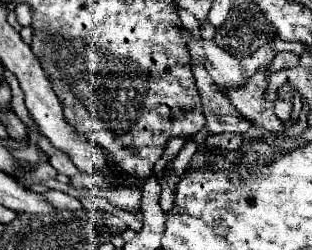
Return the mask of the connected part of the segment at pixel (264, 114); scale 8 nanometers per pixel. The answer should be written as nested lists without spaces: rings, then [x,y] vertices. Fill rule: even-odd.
[[[270,64],[262,66],[248,82],[246,82],[246,88],[238,88],[238,92],[226,92],[232,100],[232,104],[236,106],[236,110],[242,114],[244,120],[248,120],[252,126],[258,126],[258,128],[264,128],[268,132],[284,132],[284,122],[274,114],[274,106],[272,102],[266,100],[266,88],[268,88],[268,82],[264,80],[266,78],[266,70],[270,70]]]

